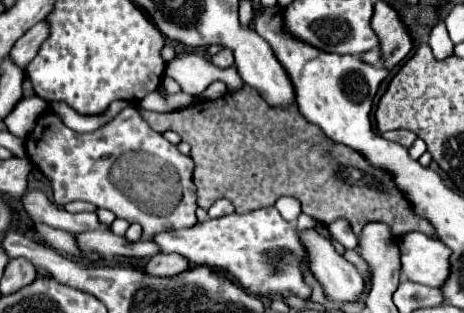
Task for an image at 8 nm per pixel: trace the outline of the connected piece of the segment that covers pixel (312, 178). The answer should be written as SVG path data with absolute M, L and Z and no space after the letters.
M244 85L238 91L230 91L216 101L202 101L198 99L194 105L170 111L170 113L152 113L142 109L140 105L132 105L142 119L158 133L168 129L176 131L182 141L190 143L192 147L192 161L194 161L194 185L196 185L196 205L208 209L216 199L226 197L232 201L238 213L248 213L258 207L272 207L278 197L294 197L302 205L302 213L314 217L322 225L330 225L336 219L346 219L352 225L352 231L360 235L364 223L368 221L382 221L390 225L392 235L400 237L408 231L422 231L426 235L434 235L434 229L428 221L422 221L412 209L410 203L398 193L394 183L386 173L368 165L368 161L350 147L330 141L316 125L308 123L296 105L288 109L274 109L270 107L254 87Z

